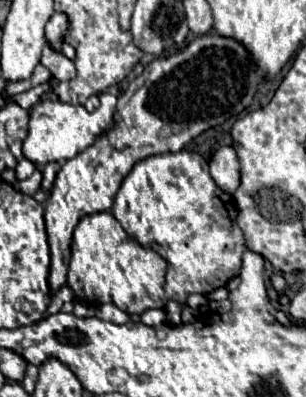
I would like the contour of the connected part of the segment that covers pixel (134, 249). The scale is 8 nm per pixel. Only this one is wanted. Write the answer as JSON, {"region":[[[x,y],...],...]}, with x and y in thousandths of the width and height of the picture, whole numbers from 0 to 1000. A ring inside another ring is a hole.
{"region":[[[359,531],[268,547],[235,597],[235,652],[222,683],[222,723],[248,753],[275,763],[366,763],[412,788],[464,793],[484,778],[542,773],[536,738],[542,657],[497,627],[451,617],[386,562]]]}

